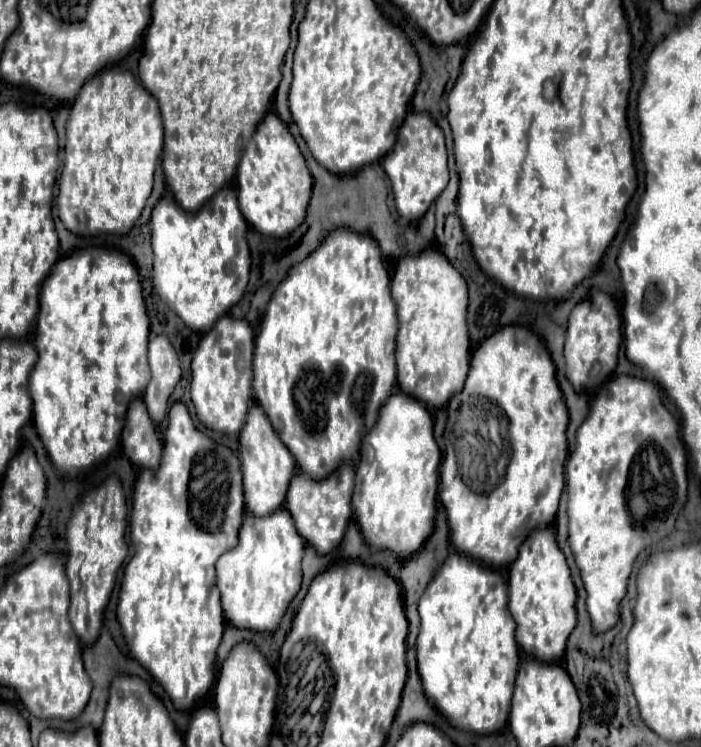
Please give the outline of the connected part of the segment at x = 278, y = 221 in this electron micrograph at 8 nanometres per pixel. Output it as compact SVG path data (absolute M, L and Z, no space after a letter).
M268 112L256 126L256 132L244 148L234 180L240 210L258 232L266 236L286 236L304 220L308 192L312 192L312 176L294 136L274 112Z

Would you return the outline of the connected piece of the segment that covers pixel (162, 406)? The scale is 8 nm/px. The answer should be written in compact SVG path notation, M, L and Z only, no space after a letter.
M150 336L148 360L152 370L152 380L144 390L144 402L148 406L154 424L160 424L160 420L166 414L168 398L174 386L178 384L182 370L180 370L178 354L166 336Z

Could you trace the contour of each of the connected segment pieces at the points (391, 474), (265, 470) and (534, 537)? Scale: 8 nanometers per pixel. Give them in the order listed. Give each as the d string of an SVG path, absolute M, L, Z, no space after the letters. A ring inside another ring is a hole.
M404 392L392 394L378 420L360 444L352 508L356 522L372 548L388 548L396 556L412 556L432 532L436 516L440 450L432 436L432 414Z
M256 402L250 406L244 428L240 430L238 456L242 462L246 510L256 516L266 516L268 512L272 512L272 508L280 508L280 504L284 504L284 496L288 490L290 476L294 474L296 462L292 460L292 454L288 452L280 436L276 436L276 430L272 428L272 422L268 420L264 408L260 408L260 404Z
M536 528L524 544L508 572L508 610L518 624L516 640L524 654L540 662L558 662L566 640L576 626L576 588L562 550L556 544L554 528Z

